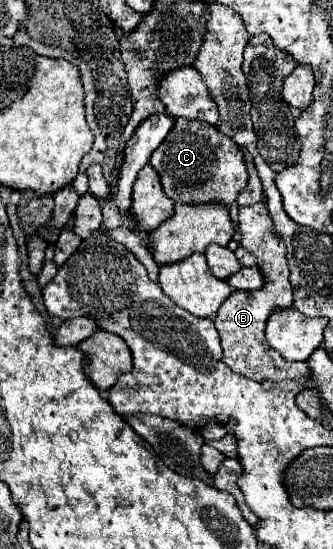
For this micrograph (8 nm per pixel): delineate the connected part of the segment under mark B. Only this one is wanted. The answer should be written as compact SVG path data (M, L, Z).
M261 202L253 206L239 208L239 246L243 246L247 252L251 252L257 258L257 268L263 272L263 288L253 292L233 292L223 306L217 312L215 328L221 336L223 346L223 360L229 364L229 368L241 376L253 378L253 380L301 380L301 384L309 382L309 368L305 362L287 362L279 352L275 352L267 340L265 340L265 324L269 316L275 310L289 310L293 306L293 290L289 284L289 268L285 262L285 248L283 242L271 234L271 218L267 216L267 208Z

